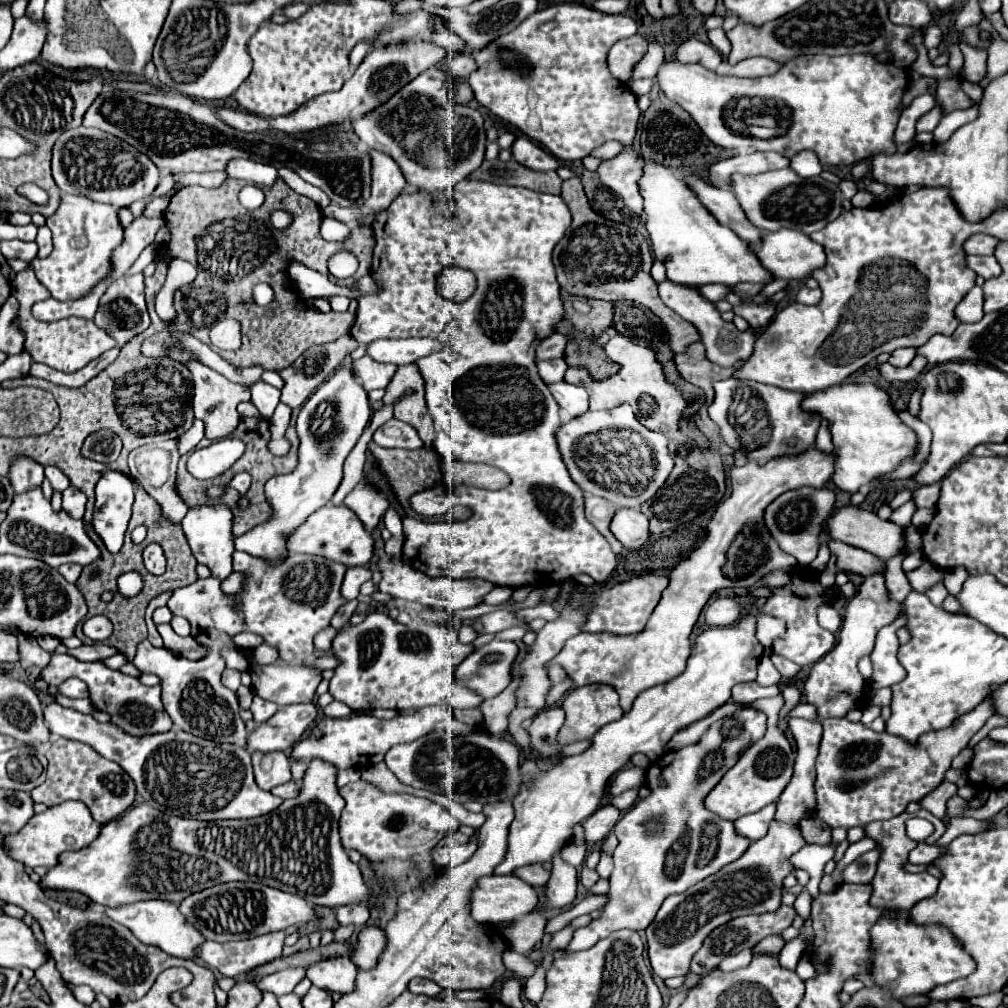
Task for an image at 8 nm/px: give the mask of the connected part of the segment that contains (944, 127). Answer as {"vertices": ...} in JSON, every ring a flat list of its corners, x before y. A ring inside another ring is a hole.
{"vertices":[[973,104,971,108,965,108,965,110,953,110,949,114,945,114,939,122,939,126,933,130,935,134,935,142,945,142,947,138,951,138,951,134,961,128,963,124,967,122,973,122,975,118,979,116,979,106]]}

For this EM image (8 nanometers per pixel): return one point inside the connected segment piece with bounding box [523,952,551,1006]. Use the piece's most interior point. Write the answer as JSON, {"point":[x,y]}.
{"point":[533,989]}

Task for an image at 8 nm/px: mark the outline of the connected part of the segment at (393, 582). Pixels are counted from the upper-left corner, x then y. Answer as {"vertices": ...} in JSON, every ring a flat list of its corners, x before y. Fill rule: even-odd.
{"vertices":[[383,556,377,562,377,568,381,570,381,582,379,590,393,596,393,598,403,598,411,602,419,602,425,606,433,608,445,608,445,610,463,610,463,608,473,608,481,604,481,598,495,588,493,582,483,580,483,578,463,578,463,580,451,580,451,578,429,578,427,574,413,570,407,566,403,560,391,560,389,556]]}

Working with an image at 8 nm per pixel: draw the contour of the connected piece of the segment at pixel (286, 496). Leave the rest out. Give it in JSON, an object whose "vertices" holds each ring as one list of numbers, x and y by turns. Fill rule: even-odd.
{"vertices":[[337,368,337,372,323,384,315,394,303,404,297,416,297,434,301,440,299,446,299,466,287,476,273,476,265,484,265,496,273,506,271,522,249,530,247,534,233,540,235,550,245,550,247,554,267,558,269,562,279,562,285,550,285,536,289,530,301,526,309,514,325,506,335,494,341,478,343,478,343,462,347,454,357,444,363,428,371,420,371,406,367,400,367,392,351,374,351,368]]}

